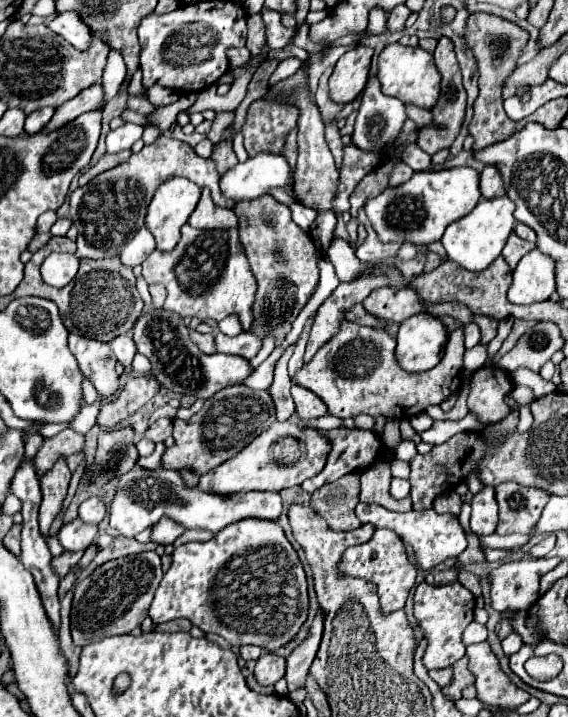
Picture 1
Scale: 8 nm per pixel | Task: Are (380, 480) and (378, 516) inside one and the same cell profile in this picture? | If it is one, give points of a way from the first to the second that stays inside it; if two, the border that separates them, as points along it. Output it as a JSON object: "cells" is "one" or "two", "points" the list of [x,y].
{"cells":"two","points":[[359,502],[367,504],[376,503],[376,505],[385,507],[388,511],[391,512],[405,513],[412,510]]}

